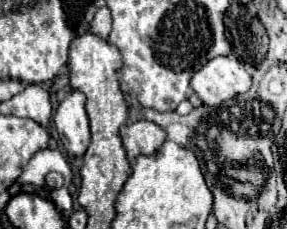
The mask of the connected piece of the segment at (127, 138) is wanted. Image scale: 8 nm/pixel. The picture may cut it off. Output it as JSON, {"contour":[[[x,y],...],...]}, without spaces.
{"contour":[[[138,120],[134,124],[126,124],[120,130],[120,138],[126,150],[126,156],[130,162],[134,162],[134,158],[138,154],[152,154],[158,150],[158,146],[162,146],[166,132],[156,126],[154,122],[148,120]]]}

